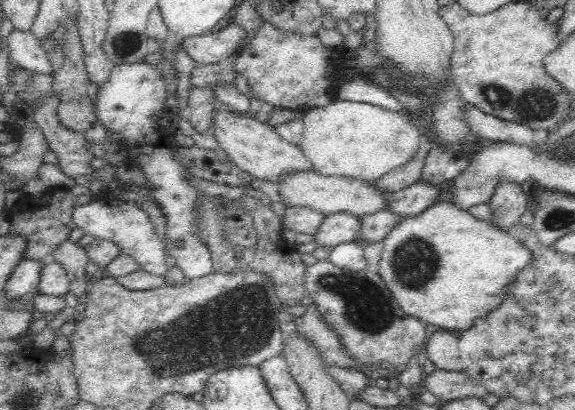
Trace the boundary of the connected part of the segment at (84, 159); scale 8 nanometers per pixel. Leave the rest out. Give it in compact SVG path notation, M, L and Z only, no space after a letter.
M52 94L44 104L40 104L36 110L35 122L46 139L47 148L54 152L62 174L68 178L75 178L80 174L90 174L93 168L88 166L93 156L83 147L86 138L80 132L74 132L64 128L57 119L57 108L60 102Z

